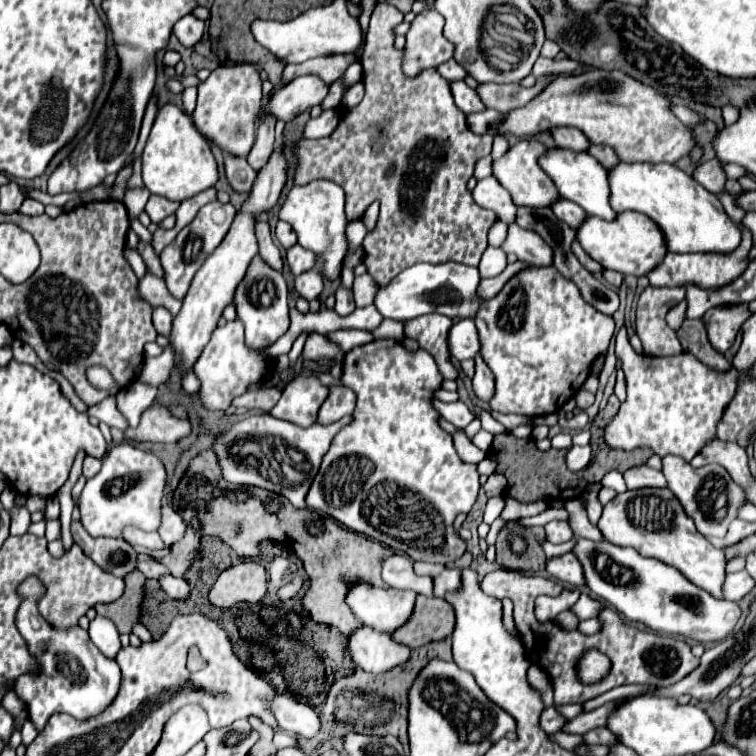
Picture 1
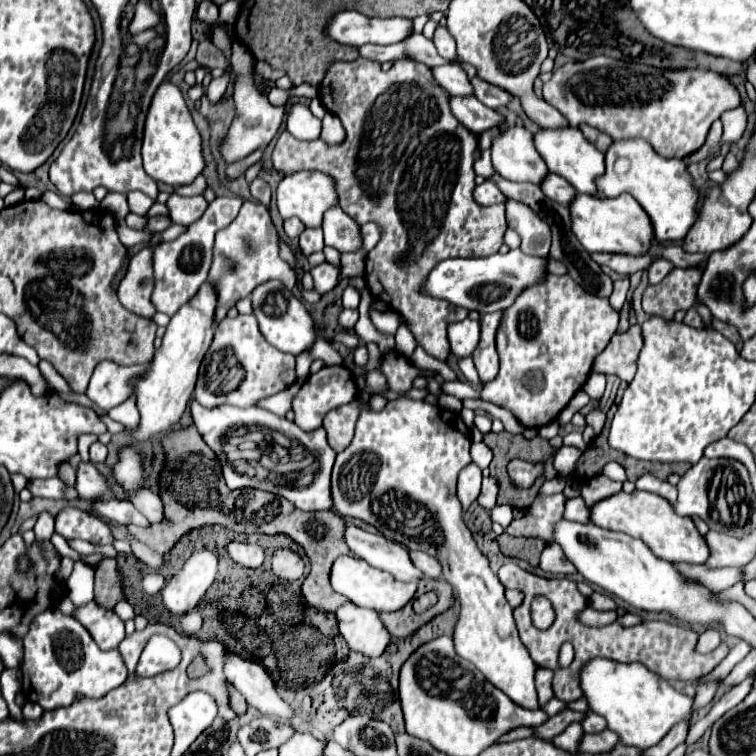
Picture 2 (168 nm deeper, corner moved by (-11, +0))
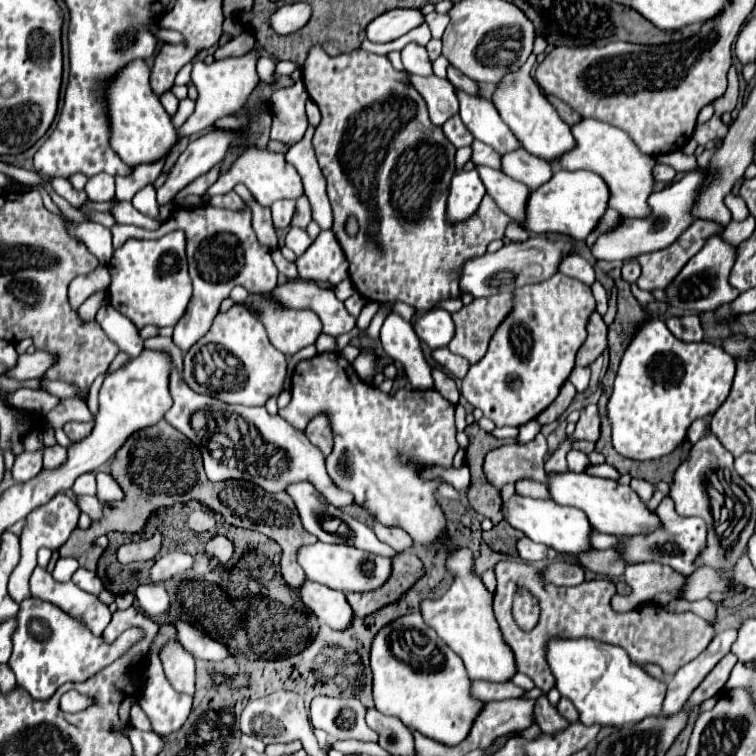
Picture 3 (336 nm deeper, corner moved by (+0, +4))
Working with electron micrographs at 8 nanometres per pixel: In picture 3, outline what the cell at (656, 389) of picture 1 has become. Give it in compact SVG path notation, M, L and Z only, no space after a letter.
M648 317L622 357L606 407L614 449L636 461L670 455L684 443L692 421L710 417L728 399L734 373L736 363L720 345L686 343L668 331L664 319Z

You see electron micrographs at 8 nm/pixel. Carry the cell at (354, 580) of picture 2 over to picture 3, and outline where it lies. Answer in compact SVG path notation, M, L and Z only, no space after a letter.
M316 543L300 549L298 553L300 567L304 569L310 581L322 583L330 589L344 591L344 593L368 593L380 589L392 575L392 561L386 557L374 557L372 553L364 553L360 549L352 549L350 545L330 545L330 543Z

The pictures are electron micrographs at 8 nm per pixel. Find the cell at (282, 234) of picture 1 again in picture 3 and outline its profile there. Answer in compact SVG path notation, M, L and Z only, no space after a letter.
M276 201L272 205L272 221L276 229L286 229L294 215L294 201Z

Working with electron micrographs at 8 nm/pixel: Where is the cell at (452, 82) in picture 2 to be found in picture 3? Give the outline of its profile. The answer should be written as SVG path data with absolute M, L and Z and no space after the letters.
M410 43L404 47L402 51L402 63L404 63L404 69L412 75L422 75L422 77L428 77L432 75L432 61L426 53L426 47L420 47L416 43Z

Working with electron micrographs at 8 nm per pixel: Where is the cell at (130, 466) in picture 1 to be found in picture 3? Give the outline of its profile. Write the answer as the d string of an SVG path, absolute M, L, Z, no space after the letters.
M62 445L44 449L44 467L48 467L48 469L58 469L60 465L66 463L66 459L68 459L68 449Z

